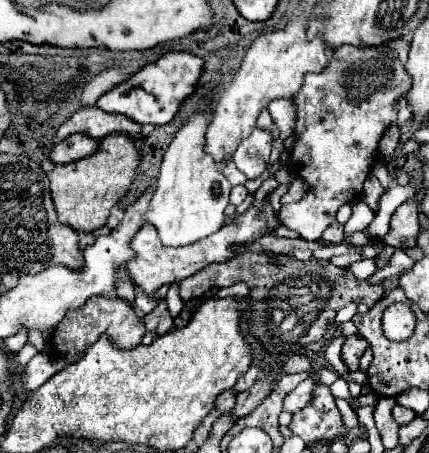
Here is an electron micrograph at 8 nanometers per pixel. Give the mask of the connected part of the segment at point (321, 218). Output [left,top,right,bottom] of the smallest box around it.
[278,40,412,240]

